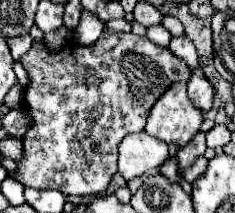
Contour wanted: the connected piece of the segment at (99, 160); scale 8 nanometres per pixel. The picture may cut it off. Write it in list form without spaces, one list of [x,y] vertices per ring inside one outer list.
[[[106,31],[94,45],[64,47],[58,53],[50,53],[42,43],[34,41],[32,49],[22,57],[22,65],[30,75],[24,107],[30,109],[34,123],[22,139],[24,159],[18,163],[20,175],[16,175],[16,179],[26,187],[58,189],[64,195],[80,197],[98,195],[108,189],[116,173],[120,141],[128,133],[138,133],[144,129],[152,105],[172,83],[188,83],[192,75],[184,61],[172,57],[170,49],[152,45],[148,37],[118,31]]]

